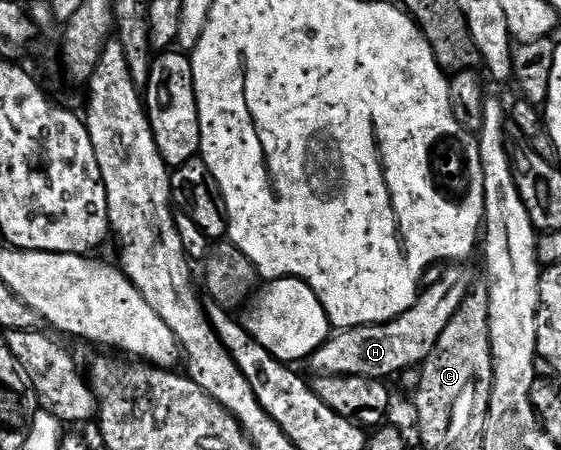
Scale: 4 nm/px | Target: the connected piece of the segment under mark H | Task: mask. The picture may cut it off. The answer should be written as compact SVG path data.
M466 263L451 264L447 268L450 270L435 285L427 284L419 292L417 303L396 319L335 332L308 359L311 374L325 374L327 377L348 375L367 377L370 381L386 381L413 365L414 368L421 366L428 355L432 355L440 335L444 335L444 327L452 323L452 315L456 315L475 284L474 273L468 266Z

